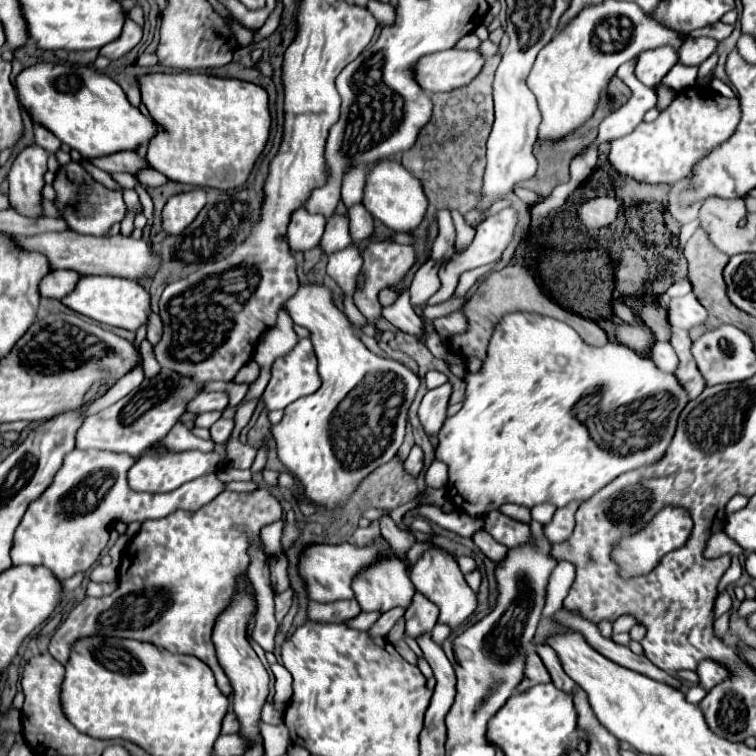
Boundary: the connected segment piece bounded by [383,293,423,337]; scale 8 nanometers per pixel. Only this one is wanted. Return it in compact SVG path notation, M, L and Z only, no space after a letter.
M409 293L397 297L397 301L389 307L383 307L383 317L393 323L399 331L417 337L423 329L421 317L409 305Z

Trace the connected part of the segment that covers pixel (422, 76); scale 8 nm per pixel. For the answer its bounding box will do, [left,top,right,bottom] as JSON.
[415,49,485,93]

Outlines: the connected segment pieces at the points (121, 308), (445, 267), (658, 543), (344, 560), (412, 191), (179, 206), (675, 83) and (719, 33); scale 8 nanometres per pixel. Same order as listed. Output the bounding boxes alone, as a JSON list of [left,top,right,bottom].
[[61,275,151,331],[427,207,519,305],[611,507,693,579],[299,539,391,603],[363,159,427,233],[161,189,205,235],[660,62,699,92],[691,21,733,41]]

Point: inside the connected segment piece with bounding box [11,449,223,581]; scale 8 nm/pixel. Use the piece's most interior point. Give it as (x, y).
(64, 530)

